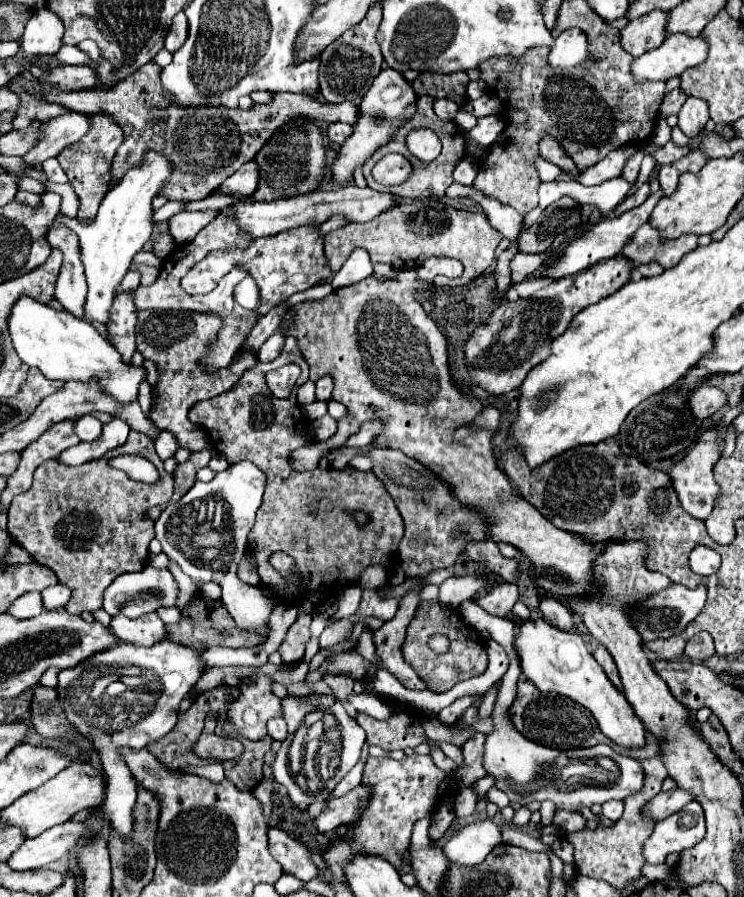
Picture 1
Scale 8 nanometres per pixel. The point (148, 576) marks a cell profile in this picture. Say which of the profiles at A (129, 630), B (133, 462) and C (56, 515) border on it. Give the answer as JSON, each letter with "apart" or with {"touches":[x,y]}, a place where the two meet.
{"A":{"touches":[132,617]},"B":"apart","C":{"touches":[115,578]}}

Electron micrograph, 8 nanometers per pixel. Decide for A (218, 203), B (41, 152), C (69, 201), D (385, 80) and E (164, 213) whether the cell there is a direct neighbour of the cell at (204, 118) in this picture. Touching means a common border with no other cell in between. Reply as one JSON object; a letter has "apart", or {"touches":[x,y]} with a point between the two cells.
{"A":{"touches":[202,198]},"B":{"touches":[79,111]},"C":"apart","D":{"touches":[357,116]},"E":{"touches":[178,200]}}

